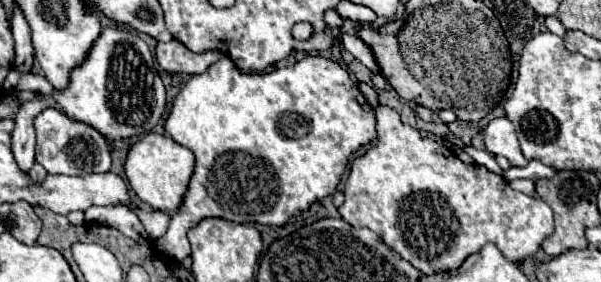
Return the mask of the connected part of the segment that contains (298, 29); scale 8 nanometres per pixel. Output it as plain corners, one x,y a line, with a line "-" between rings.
296,23
292,27
292,37
298,39
298,41
306,41
308,37
312,37
312,25
308,25
308,23

